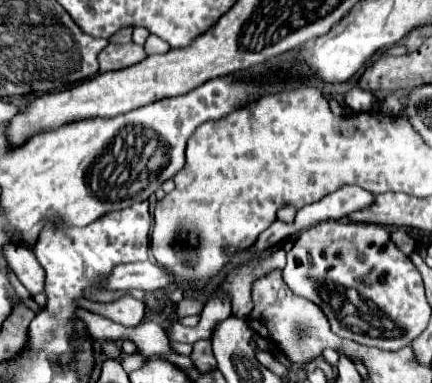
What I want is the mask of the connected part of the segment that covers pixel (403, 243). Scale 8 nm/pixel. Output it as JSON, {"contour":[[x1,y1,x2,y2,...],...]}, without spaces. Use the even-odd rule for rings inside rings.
{"contour":[[394,229,394,231,392,231,392,239,394,239,394,243,396,243,400,249,404,249,406,255,410,255,410,253,414,251,414,247,416,247,414,239,406,233,406,229]]}

